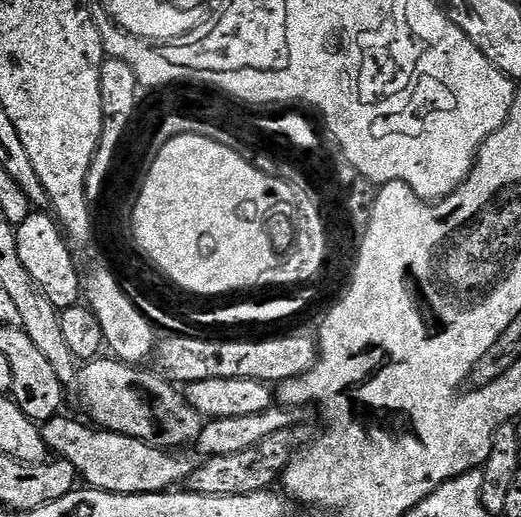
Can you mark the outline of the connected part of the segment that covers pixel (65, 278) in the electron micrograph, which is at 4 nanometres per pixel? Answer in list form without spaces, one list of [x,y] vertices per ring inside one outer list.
[[[31,212],[30,217],[24,219],[24,223],[16,226],[16,251],[20,251],[20,263],[24,263],[28,275],[36,279],[40,291],[48,295],[49,301],[59,311],[79,304],[82,296],[80,269],[74,266],[74,257],[70,254],[69,247],[71,248],[57,220],[49,212]]]

